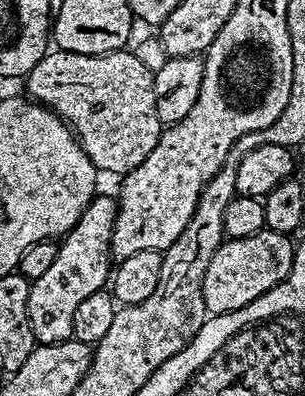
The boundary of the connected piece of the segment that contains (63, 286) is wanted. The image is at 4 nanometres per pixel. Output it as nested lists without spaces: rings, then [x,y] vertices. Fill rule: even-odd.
[[[98,193],[87,204],[83,216],[69,233],[60,239],[55,261],[44,276],[32,279],[29,287],[29,327],[34,343],[46,346],[73,338],[75,311],[87,296],[106,289],[111,278],[113,225],[117,215],[117,198]]]

